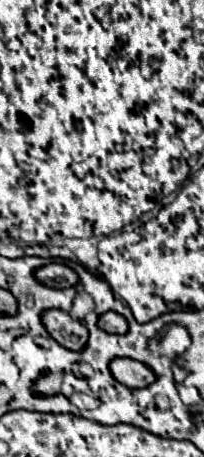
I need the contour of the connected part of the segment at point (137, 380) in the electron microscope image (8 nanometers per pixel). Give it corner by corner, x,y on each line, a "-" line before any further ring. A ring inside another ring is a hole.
113,359
109,371
121,385
131,389
141,389
155,381
155,373
135,359

